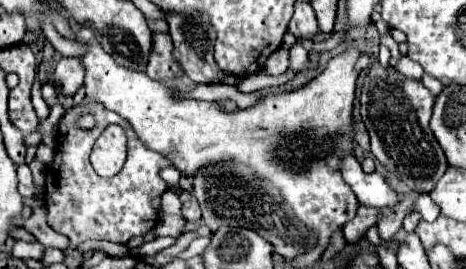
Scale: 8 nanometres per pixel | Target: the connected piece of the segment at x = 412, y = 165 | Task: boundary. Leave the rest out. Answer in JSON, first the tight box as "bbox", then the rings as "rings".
{"bbox":[360,61,448,193],"rings":[[[378,61],[372,63],[368,77],[364,81],[362,87],[362,95],[360,95],[360,117],[366,123],[368,135],[370,135],[370,143],[372,143],[372,153],[374,157],[394,175],[400,175],[402,181],[416,193],[430,193],[438,179],[446,173],[448,169],[448,161],[446,155],[442,151],[442,147],[438,145],[438,141],[434,139],[428,123],[432,117],[432,93],[418,81],[412,77],[404,77],[400,75],[396,69],[384,69]]]}

